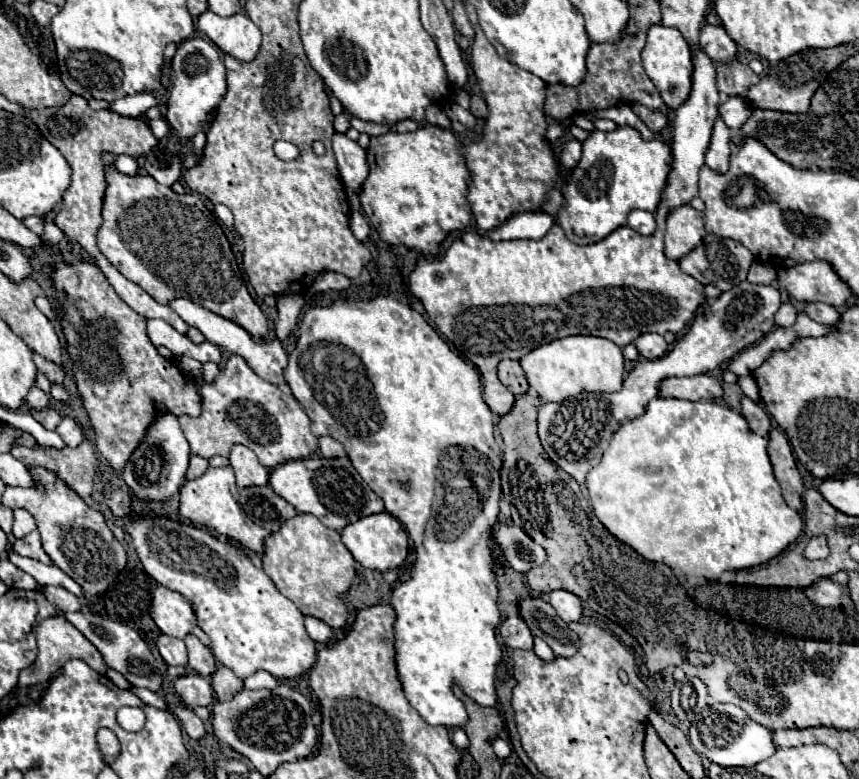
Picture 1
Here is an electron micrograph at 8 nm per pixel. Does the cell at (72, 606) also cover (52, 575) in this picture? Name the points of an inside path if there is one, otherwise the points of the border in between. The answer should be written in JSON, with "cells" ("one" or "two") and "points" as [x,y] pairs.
{"cells":"two","points":[[41,588],[48,585],[63,587],[65,588],[65,590],[72,592],[75,596],[77,596],[78,599],[82,600]]}

